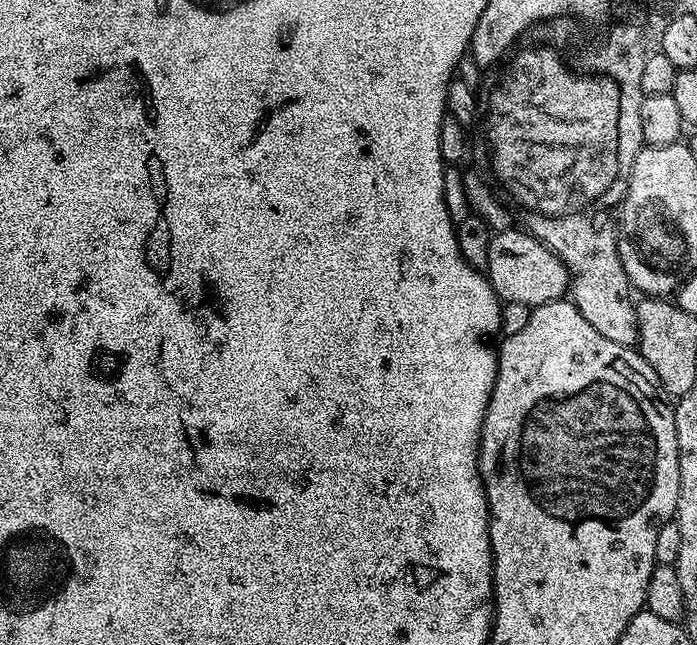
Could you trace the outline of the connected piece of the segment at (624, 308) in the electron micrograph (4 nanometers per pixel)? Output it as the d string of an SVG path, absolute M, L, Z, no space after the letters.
M606 222L597 228L526 228L528 235L541 240L549 250L568 268L570 281L570 299L576 309L610 342L618 342L618 346L633 347L639 341L638 318L634 289L626 278L626 270L622 270L622 262L618 254L616 234L617 225Z

